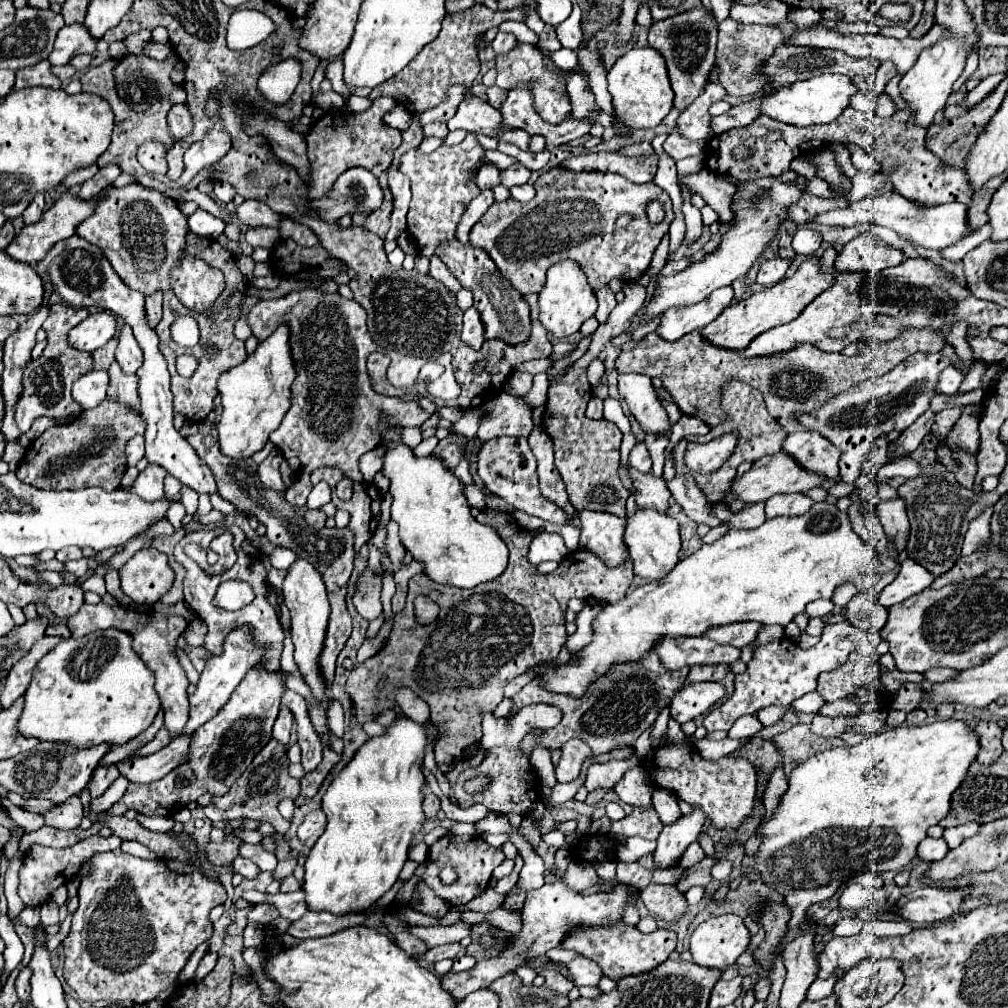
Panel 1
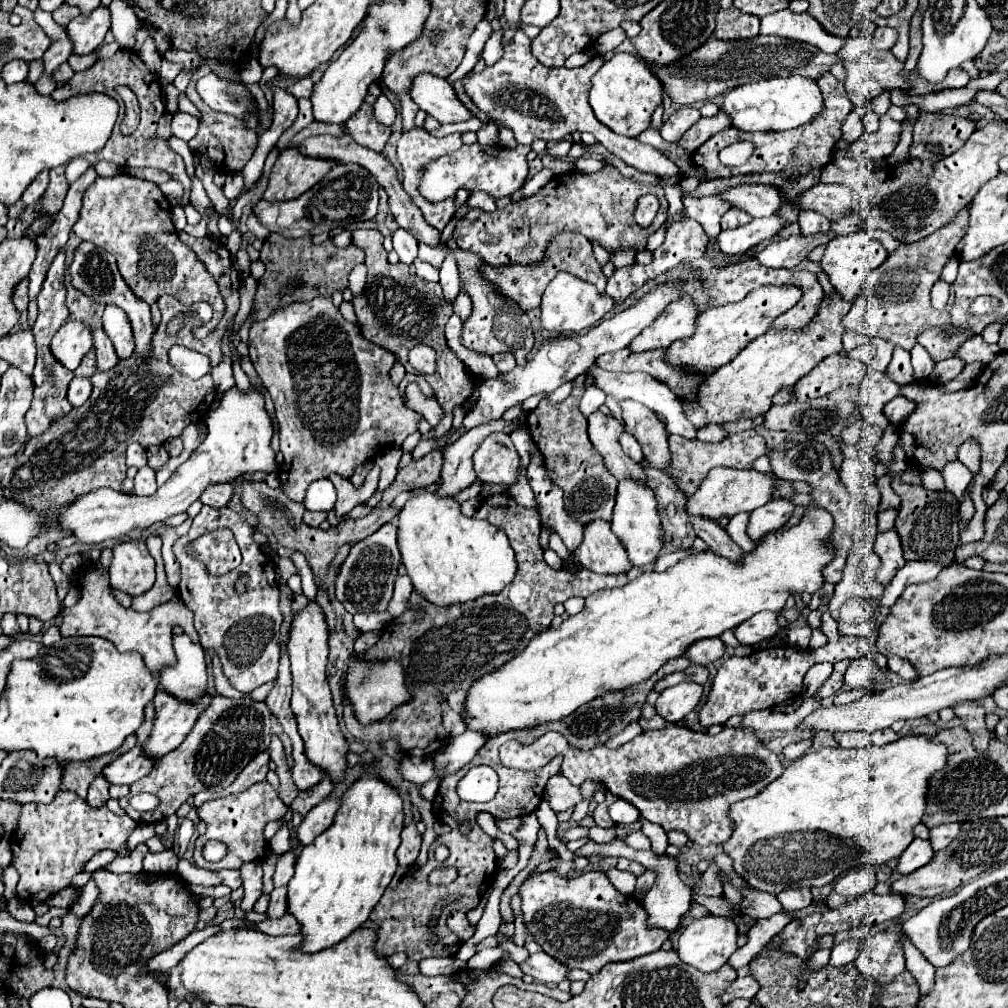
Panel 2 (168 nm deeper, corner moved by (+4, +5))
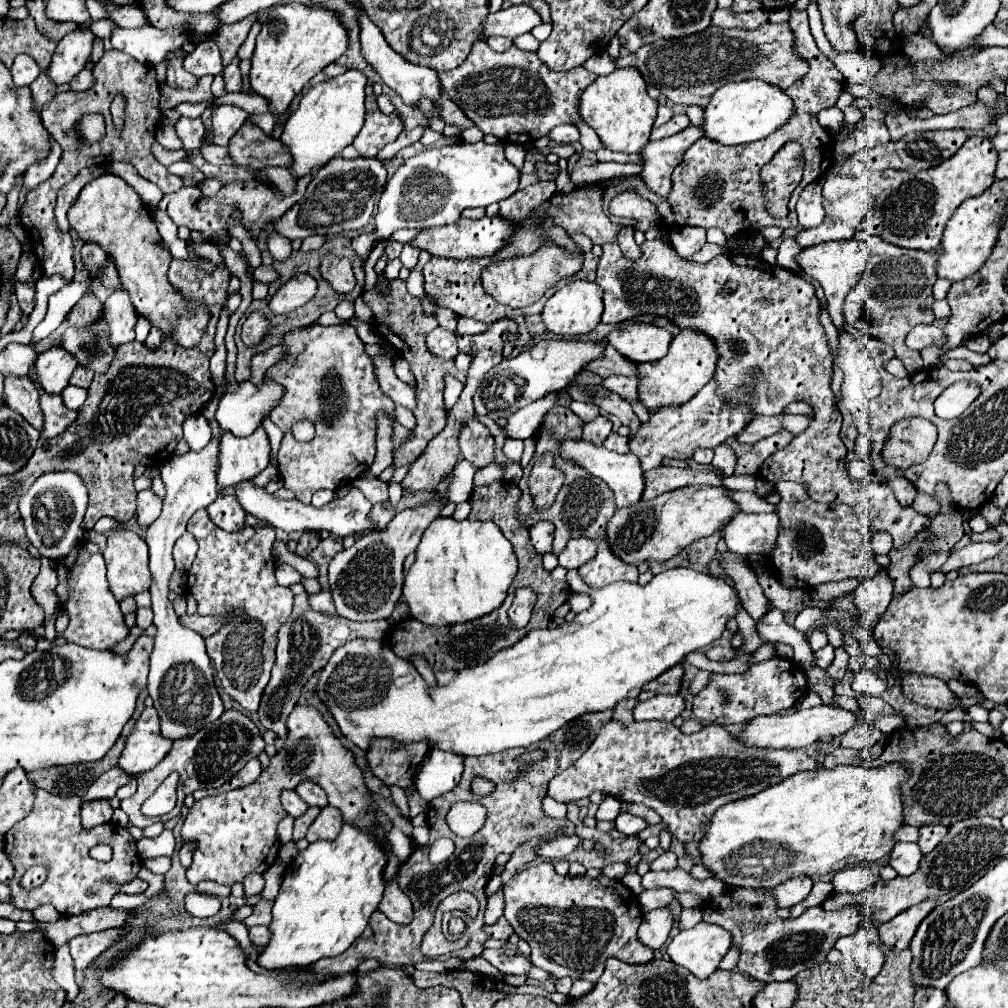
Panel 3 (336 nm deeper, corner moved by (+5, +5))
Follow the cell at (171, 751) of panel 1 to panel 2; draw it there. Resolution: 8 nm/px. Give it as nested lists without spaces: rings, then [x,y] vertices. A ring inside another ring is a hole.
[[[140,746],[132,748],[130,752],[118,756],[112,764],[108,764],[102,774],[108,780],[108,784],[132,784],[140,778],[144,778],[150,768],[154,766],[154,762],[150,762],[150,758],[142,756]]]

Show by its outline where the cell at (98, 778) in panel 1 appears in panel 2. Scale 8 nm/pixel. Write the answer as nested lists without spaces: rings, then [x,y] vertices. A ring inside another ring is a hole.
[[[96,776],[96,780],[92,782],[92,786],[90,786],[90,790],[88,790],[86,802],[90,804],[90,808],[100,808],[100,806],[104,806],[108,800],[110,800],[110,794],[108,794],[106,778],[104,778],[104,776]]]

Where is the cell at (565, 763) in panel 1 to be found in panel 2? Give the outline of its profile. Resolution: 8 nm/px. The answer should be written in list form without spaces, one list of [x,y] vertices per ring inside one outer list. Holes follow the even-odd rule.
[[[668,724],[660,730],[646,730],[616,750],[600,744],[594,750],[582,752],[566,744],[562,762],[562,774],[574,786],[580,786],[586,780],[600,782],[614,796],[618,798],[622,796],[626,802],[634,804],[640,810],[640,816],[646,818],[648,822],[662,826],[666,832],[682,830],[688,834],[692,842],[700,846],[726,842],[730,838],[730,818],[728,818],[730,804],[758,794],[770,782],[774,782],[782,772],[784,766],[778,754],[768,750],[754,732],[730,726],[724,726],[720,734],[710,736],[706,732],[694,732],[678,724]]]

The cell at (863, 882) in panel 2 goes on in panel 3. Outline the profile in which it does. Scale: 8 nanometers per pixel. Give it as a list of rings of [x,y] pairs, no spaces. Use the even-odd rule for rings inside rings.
[[[856,865],[835,873],[832,884],[834,892],[858,893],[875,884],[877,878],[869,872],[868,867]]]

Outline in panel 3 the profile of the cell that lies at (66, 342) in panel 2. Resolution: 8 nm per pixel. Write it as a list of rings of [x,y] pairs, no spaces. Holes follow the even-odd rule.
[[[51,346],[37,356],[37,380],[49,394],[63,392],[75,368],[77,360],[73,360],[61,346]]]

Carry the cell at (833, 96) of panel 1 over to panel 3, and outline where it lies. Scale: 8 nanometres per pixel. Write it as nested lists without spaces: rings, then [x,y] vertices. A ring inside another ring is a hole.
[[[745,80],[725,84],[711,96],[711,102],[705,108],[705,122],[701,126],[705,128],[707,138],[725,146],[737,146],[769,136],[787,124],[789,118],[793,118],[793,100],[781,88],[763,80]]]

